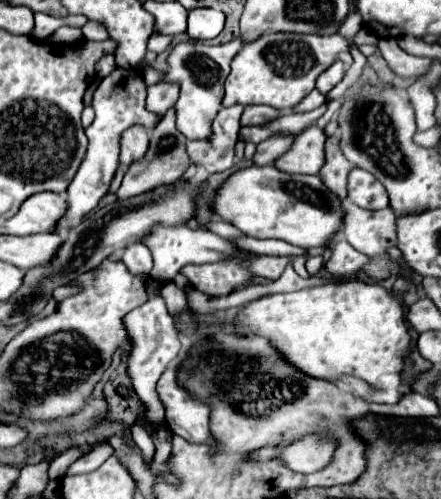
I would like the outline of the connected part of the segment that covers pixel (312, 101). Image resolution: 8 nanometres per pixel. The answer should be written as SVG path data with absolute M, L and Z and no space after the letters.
M312 90L296 108L294 108L294 112L310 112L310 110L314 110L314 108L318 108L318 106L322 106L326 102L326 96L324 94L320 94L318 90Z

